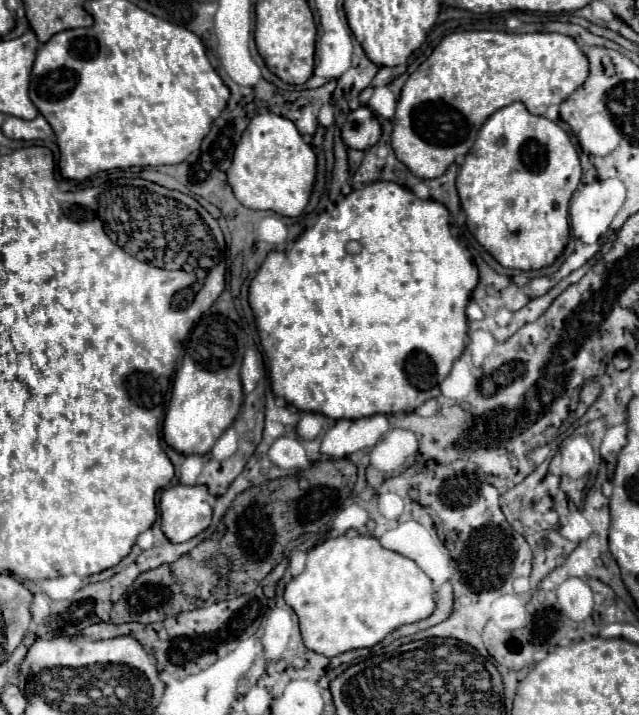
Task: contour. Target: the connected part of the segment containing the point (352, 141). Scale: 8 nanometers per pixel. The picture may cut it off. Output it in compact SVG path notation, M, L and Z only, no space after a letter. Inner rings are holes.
M360 106L358 110L352 110L346 116L346 122L342 126L342 140L348 148L354 150L366 150L372 148L382 136L380 124L370 108Z

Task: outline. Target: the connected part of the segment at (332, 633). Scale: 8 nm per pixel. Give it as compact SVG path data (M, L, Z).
M358 534L354 538L338 536L314 546L308 552L304 572L286 584L284 600L300 620L300 632L306 648L324 656L336 656L352 648L370 648L398 626L428 618L434 610L434 588L416 562L382 548L372 536Z

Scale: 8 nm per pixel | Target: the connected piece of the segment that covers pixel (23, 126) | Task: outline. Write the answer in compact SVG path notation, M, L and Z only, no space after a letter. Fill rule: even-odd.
M8 116L2 124L4 136L12 140L38 140L52 134L50 124L44 120L44 116L36 116L34 120L22 120L16 116Z

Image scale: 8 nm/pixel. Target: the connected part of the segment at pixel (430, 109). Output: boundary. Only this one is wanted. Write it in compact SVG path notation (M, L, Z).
M490 30L448 34L418 66L418 70L408 76L402 88L396 116L392 120L392 150L414 176L424 180L438 178L456 160L456 156L470 152L478 130L490 114L512 102L522 102L530 114L544 116L546 108L564 102L586 80L586 74L588 62L582 48L574 42L574 38L564 34L512 34Z

